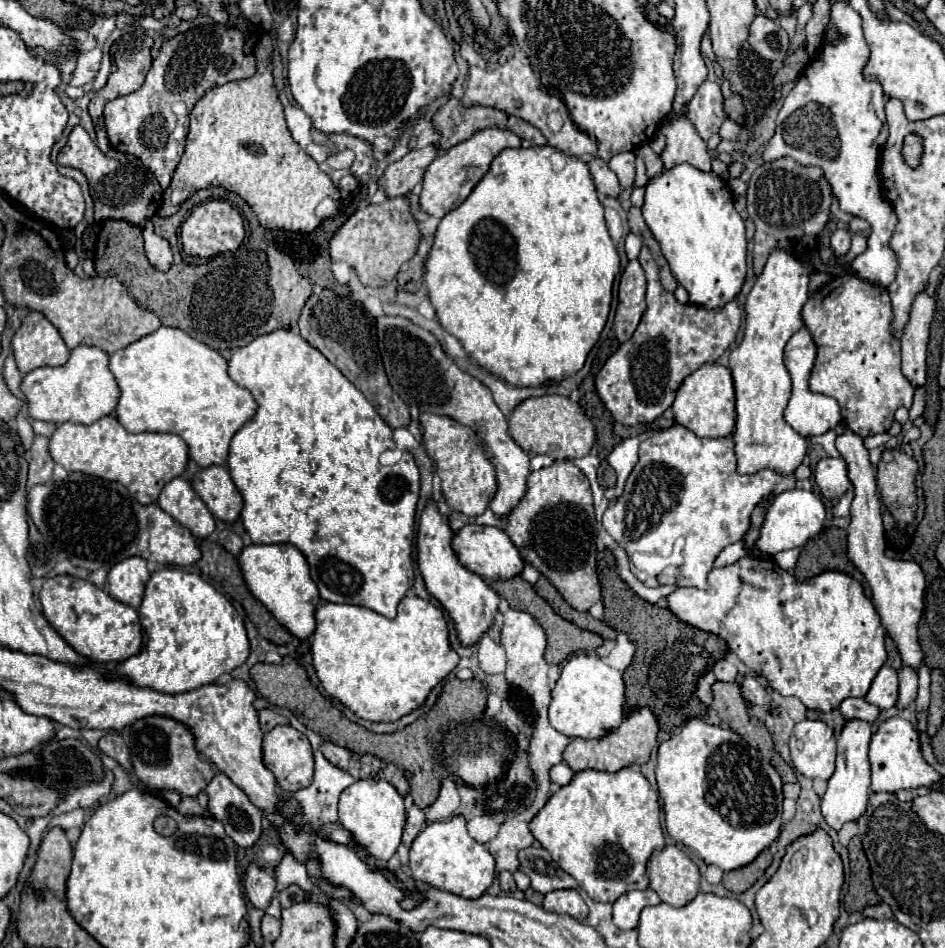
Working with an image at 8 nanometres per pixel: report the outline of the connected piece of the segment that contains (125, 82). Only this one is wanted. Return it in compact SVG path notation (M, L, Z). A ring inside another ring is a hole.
M142 31L128 33L126 37L120 37L112 45L110 55L116 57L114 71L110 73L106 87L102 87L94 95L94 99L90 101L90 107L88 107L94 123L100 121L106 101L128 95L142 87L146 73L152 67L150 49L152 49L152 39Z

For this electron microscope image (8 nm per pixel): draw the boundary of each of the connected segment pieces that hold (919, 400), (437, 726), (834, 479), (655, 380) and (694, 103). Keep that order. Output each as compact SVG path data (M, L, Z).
M918 389L914 395L914 403L910 407L910 421L914 421L916 417L920 417L924 413L924 391Z
M286 659L278 665L256 663L250 669L250 677L252 677L258 693L264 699L268 699L268 703L290 709L292 713L296 713L300 723L304 723L308 729L316 731L324 739L328 739L340 747L346 747L354 753L360 753L360 755L364 755L364 753L376 755L382 761L394 763L396 767L404 769L406 779L410 783L410 795L414 797L414 803L422 809L430 807L436 801L438 791L440 791L440 783L446 775L442 761L440 761L440 755L436 751L438 737L440 737L438 733L444 733L452 721L484 719L484 707L486 707L486 697L488 697L486 687L478 679L468 679L468 681L460 681L456 677L448 679L442 687L438 701L434 703L434 707L424 717L406 725L402 731L378 735L378 733L372 733L372 731L352 723L348 717L344 717L324 695L320 695L310 685L306 671L294 659Z
M842 457L820 459L814 471L814 481L826 499L832 501L840 499L850 489L848 469L844 465L844 459Z
M642 247L638 261L646 271L646 313L632 339L622 343L620 349L604 363L596 375L596 391L622 425L652 423L660 417L674 401L674 393L680 381L704 363L714 363L732 345L740 329L742 311L738 299L728 301L718 309L704 309L692 303L678 303L674 293L668 293L660 285L658 267L646 247Z
M704 81L704 85L700 85L688 105L688 117L696 125L704 141L718 133L720 125L728 119L728 115L724 113L724 97L718 83Z

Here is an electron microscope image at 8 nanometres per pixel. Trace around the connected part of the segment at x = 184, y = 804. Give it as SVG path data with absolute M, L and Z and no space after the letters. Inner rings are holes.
M184 797L176 809L180 813L184 813L186 817L192 817L192 815L208 815L208 809L200 807L200 803L198 803L196 797Z

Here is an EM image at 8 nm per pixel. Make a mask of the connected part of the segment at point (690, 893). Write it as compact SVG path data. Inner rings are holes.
M668 845L650 857L648 875L650 887L668 905L684 907L700 893L698 865L676 845Z

